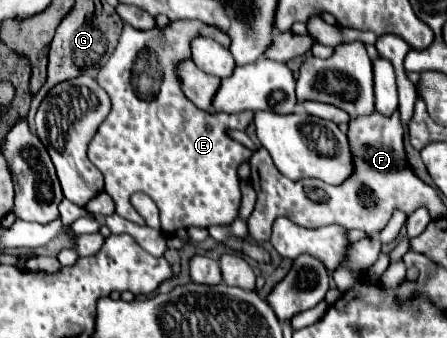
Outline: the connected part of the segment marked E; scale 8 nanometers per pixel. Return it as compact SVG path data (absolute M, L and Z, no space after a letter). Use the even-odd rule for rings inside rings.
M177 20L165 28L153 28L147 32L125 24L117 50L97 74L97 82L111 96L113 108L93 136L87 156L105 176L105 192L115 200L115 212L145 226L145 220L129 202L133 192L145 192L159 206L161 232L167 236L175 236L177 230L187 230L191 226L229 226L239 216L241 204L237 168L251 158L251 150L233 140L227 130L247 130L253 122L253 112L207 114L201 112L181 90L177 62L191 58L189 44L201 32L213 32L213 40L221 42L225 48L231 44L225 32L197 20ZM143 48L153 52L147 52L147 58L157 58L159 64L163 64L163 84L151 100L141 100L131 88L131 66ZM159 106L179 108L183 118L181 132L173 134L163 126L157 116Z

